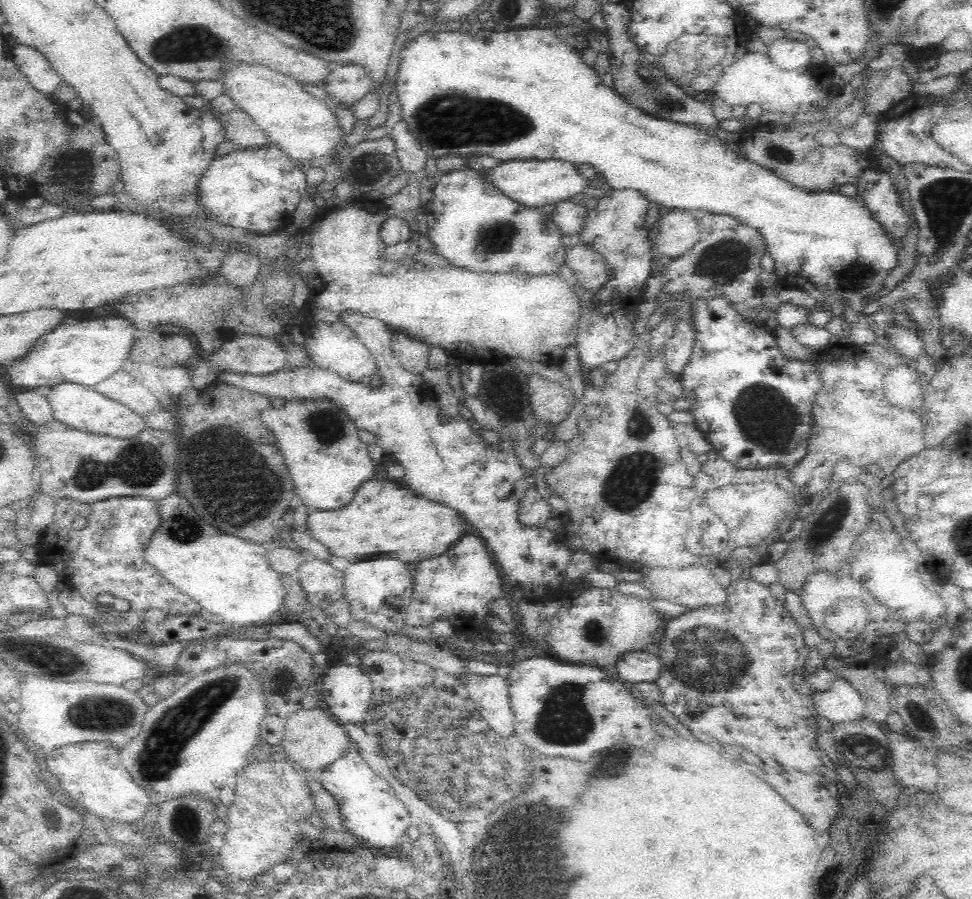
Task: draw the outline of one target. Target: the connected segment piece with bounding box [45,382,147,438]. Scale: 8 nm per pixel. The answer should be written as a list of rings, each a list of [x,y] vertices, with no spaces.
[[[66,382],[66,384],[52,388],[52,392],[48,390],[45,394],[50,401],[53,418],[76,430],[88,430],[88,432],[98,432],[98,434],[116,438],[134,438],[147,427],[146,419],[142,418],[142,415],[92,388]]]

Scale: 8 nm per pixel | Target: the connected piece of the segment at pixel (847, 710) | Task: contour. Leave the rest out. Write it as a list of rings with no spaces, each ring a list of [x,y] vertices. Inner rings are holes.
[[[835,678],[828,690],[815,693],[818,696],[815,702],[818,718],[827,726],[839,730],[861,717],[863,703],[855,689],[850,686],[850,681]]]

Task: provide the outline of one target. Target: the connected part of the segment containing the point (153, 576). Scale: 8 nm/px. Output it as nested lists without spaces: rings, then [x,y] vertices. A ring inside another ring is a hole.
[[[112,497],[105,499],[104,501],[99,500],[98,502],[92,503],[78,502],[69,498],[59,499],[47,505],[43,528],[46,530],[46,536],[44,536],[44,538],[50,540],[50,544],[60,546],[62,552],[46,552],[46,556],[44,556],[44,552],[40,552],[40,542],[38,542],[40,563],[44,566],[50,566],[53,568],[61,581],[60,588],[66,593],[67,597],[71,598],[79,607],[89,609],[93,611],[93,613],[99,614],[104,619],[106,625],[118,625],[123,631],[134,636],[142,636],[142,634],[144,634],[144,636],[152,636],[157,617],[163,616],[164,618],[177,619],[181,616],[184,618],[192,618],[196,616],[194,604],[191,600],[187,599],[187,597],[184,596],[176,586],[173,586],[171,582],[166,580],[166,578],[163,578],[160,575],[160,571],[158,571],[152,563],[148,564],[148,562],[144,560],[145,555],[147,554],[146,550],[148,550],[148,546],[150,546],[150,542],[152,542],[152,536],[154,536],[156,530],[160,529],[162,522],[163,519],[160,518],[158,503],[156,503],[155,500],[146,497]],[[76,516],[84,516],[84,518],[88,520],[88,526],[82,528],[82,530],[72,530],[72,520],[74,520]]]

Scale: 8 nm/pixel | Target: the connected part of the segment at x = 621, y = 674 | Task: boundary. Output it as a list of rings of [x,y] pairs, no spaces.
[[[645,649],[622,656],[613,668],[618,668],[614,670],[614,676],[618,676],[621,681],[630,686],[635,683],[653,684],[660,678],[664,663],[654,650]]]

